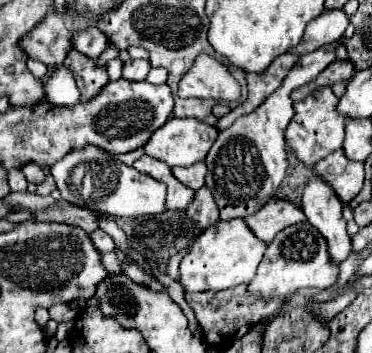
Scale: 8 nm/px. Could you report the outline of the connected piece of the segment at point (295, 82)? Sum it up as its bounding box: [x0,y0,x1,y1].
[205,45,335,219]

